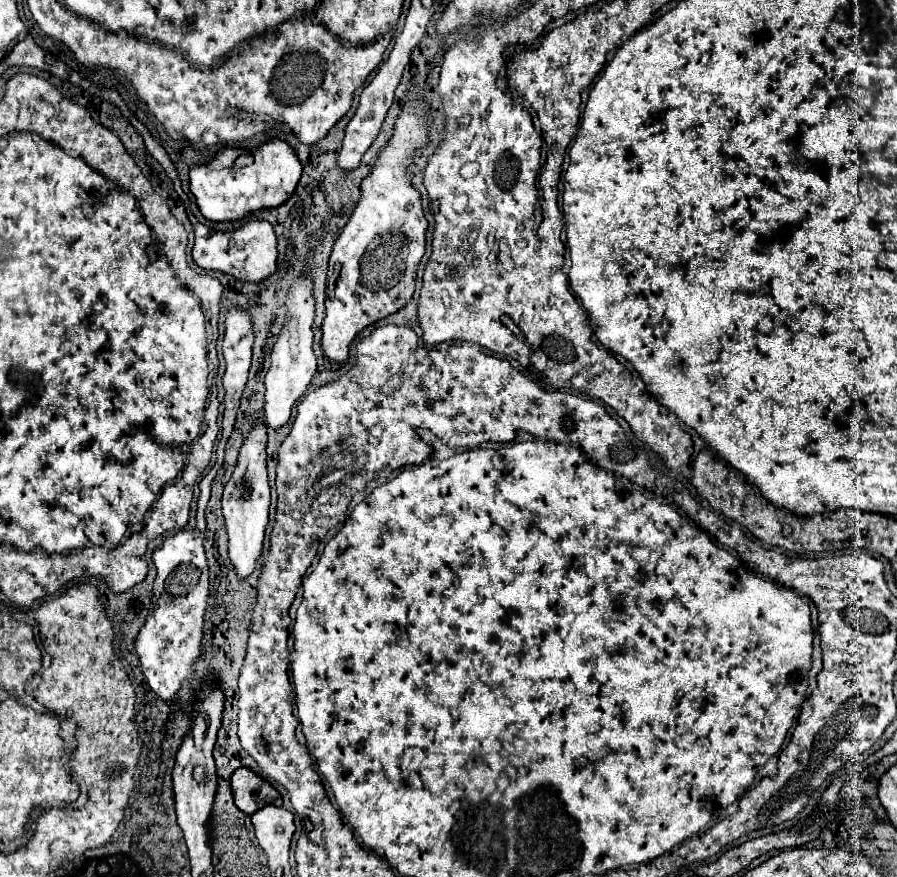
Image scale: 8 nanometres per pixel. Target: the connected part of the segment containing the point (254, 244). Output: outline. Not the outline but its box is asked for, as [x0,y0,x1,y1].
[184,202,278,282]

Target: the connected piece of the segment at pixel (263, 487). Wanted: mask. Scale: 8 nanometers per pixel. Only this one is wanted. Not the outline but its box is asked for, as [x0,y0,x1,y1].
[222,418,270,578]

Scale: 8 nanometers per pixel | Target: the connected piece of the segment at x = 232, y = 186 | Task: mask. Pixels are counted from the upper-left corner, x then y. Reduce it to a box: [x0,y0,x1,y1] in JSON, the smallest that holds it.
[190,138,302,222]

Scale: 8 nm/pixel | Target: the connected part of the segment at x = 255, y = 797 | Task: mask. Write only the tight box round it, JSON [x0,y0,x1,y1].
[232,768,280,814]

